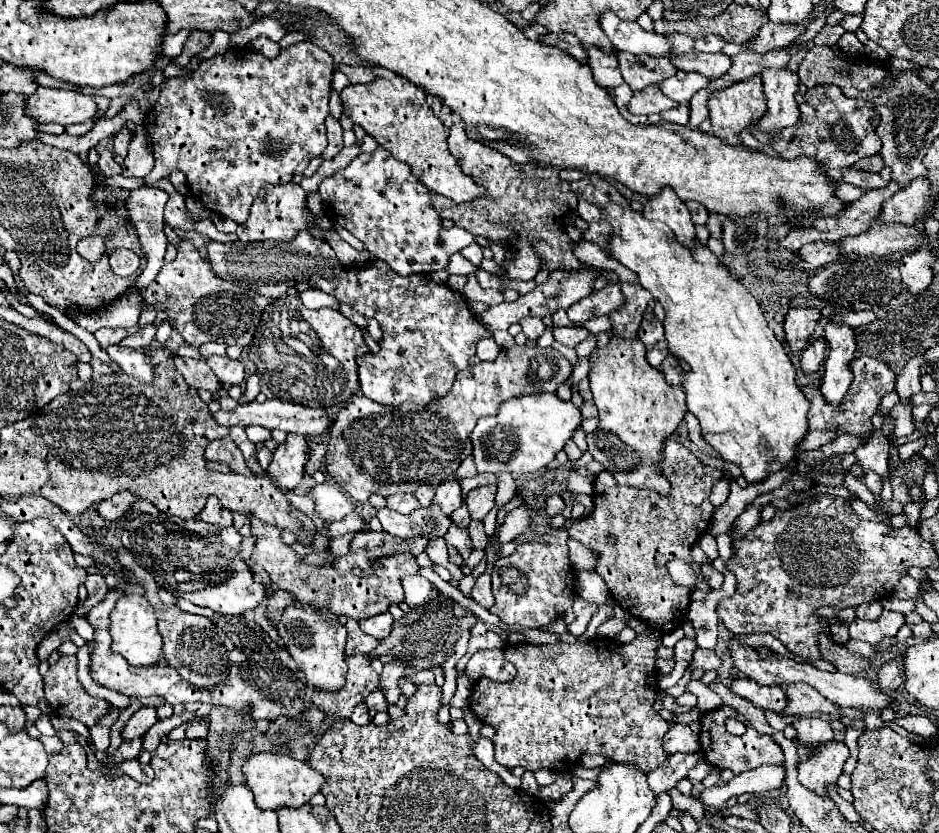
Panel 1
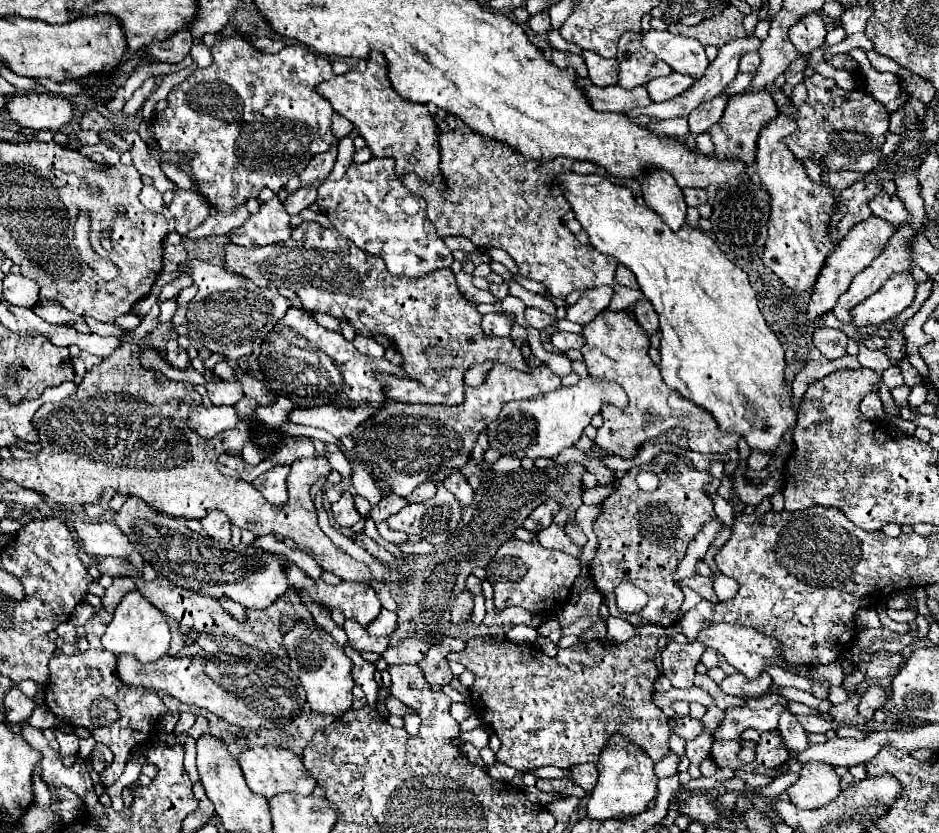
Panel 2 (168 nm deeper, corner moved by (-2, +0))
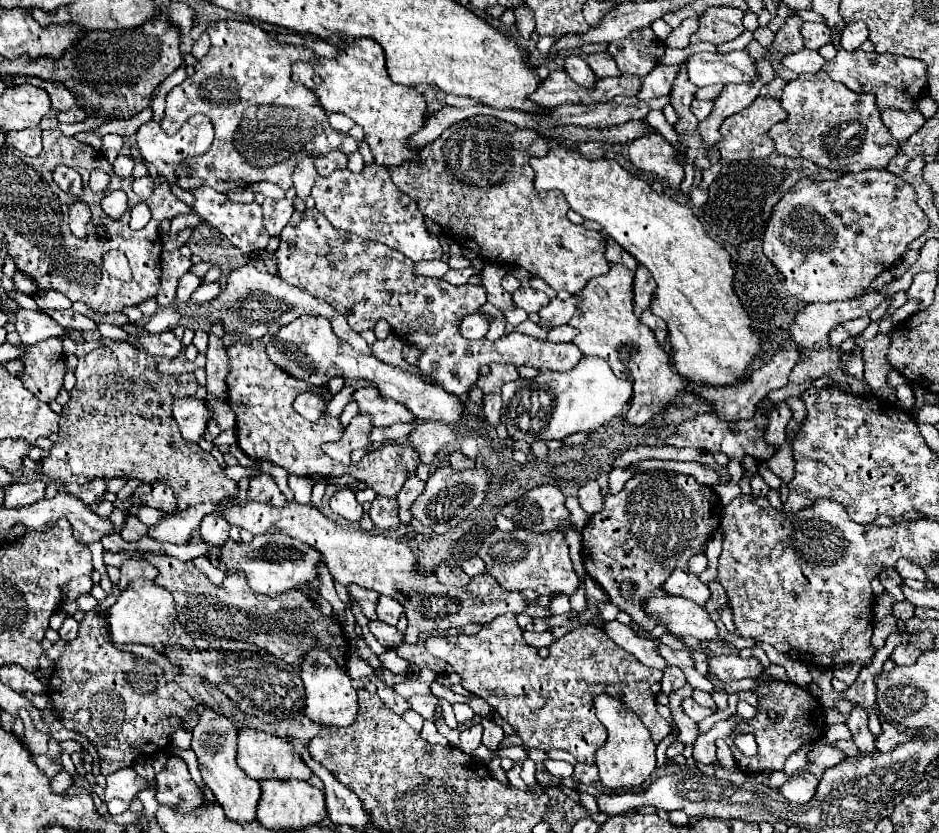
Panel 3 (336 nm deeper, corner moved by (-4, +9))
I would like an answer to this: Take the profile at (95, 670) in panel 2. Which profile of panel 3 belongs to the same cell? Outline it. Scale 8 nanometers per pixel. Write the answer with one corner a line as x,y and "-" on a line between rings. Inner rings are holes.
88,611
80,621
78,637
66,643
48,683
48,695
60,721
66,729
84,735
100,751
104,775
132,767
138,757
148,757
168,747
174,731
194,729
194,723
198,723
196,701
178,683
158,675
150,691
138,691
126,679
130,667
134,667
134,653
118,651
108,641
106,623
102,627
102,619

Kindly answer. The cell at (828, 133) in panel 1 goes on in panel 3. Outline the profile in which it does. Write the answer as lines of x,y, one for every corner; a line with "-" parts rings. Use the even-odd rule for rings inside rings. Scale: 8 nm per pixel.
824,71
804,73
796,81
790,81
784,87
780,103
782,103
784,111
788,113
788,119
782,123
776,123
768,133
774,139
778,155
794,157
794,159
810,159
818,167
824,167
828,171
840,171
840,173
860,173
866,169
884,169
890,163
890,159
894,155
898,155
900,143
884,127
884,123
880,119
880,111
874,105
874,95
854,93
846,85
832,81

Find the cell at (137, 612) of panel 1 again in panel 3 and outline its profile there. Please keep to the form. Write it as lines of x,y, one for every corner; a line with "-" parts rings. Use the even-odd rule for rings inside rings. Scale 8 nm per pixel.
134,579
122,591
118,601
108,609
110,635
116,643
142,643
162,649
174,633
176,603
170,591
148,579

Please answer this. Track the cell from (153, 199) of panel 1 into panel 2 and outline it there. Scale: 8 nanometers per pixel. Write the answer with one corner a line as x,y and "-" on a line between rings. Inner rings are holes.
144,186
142,192
140,192
140,202
152,210
152,212
162,212
164,208
164,200
162,200
162,194
154,188
154,186

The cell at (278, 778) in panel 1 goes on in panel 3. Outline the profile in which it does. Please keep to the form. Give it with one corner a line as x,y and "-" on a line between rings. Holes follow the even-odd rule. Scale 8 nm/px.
240,729
238,731
238,751
236,751
236,759
238,759
238,765
240,769
262,781
262,779
310,779
312,773
310,769
302,763
302,757
298,755
298,751
292,747
290,741
286,741
284,737
276,737
276,735
270,735
270,733
264,733
264,731
256,731
256,729

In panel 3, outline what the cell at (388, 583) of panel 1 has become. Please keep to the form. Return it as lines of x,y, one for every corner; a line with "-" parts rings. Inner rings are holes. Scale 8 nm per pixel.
350,585
348,587
348,593
360,603
364,615
374,621
376,619
376,603
378,603
378,593
376,591
368,591
364,587
358,587
358,585

